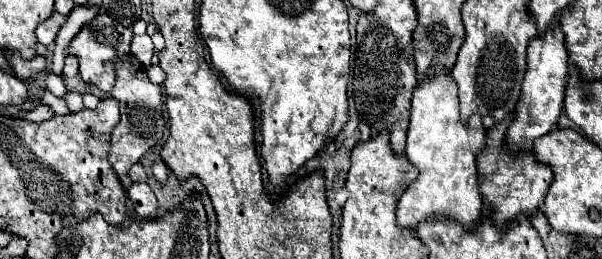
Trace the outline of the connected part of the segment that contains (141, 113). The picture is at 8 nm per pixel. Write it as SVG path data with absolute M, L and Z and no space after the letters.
M131 53L121 57L121 61L115 63L115 87L109 93L103 93L99 89L95 89L97 97L113 97L119 101L119 109L121 109L121 123L117 125L117 129L113 129L113 137L111 137L111 151L109 151L109 163L115 169L115 173L119 177L127 175L131 165L135 165L155 143L159 143L163 139L165 133L165 119L163 119L163 111L161 111L161 87L151 83L145 67L137 61L137 57L133 57Z

